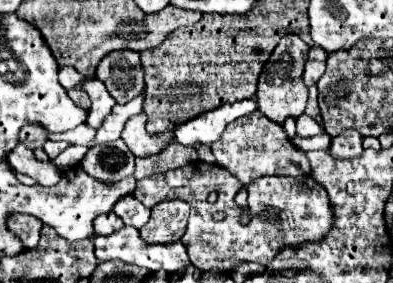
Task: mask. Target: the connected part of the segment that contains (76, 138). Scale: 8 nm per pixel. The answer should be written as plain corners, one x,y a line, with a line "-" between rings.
80,124
74,130
68,130
64,134
50,134
50,140
66,140
70,144
82,144
82,146
92,146
96,138
96,130
90,128
88,124

